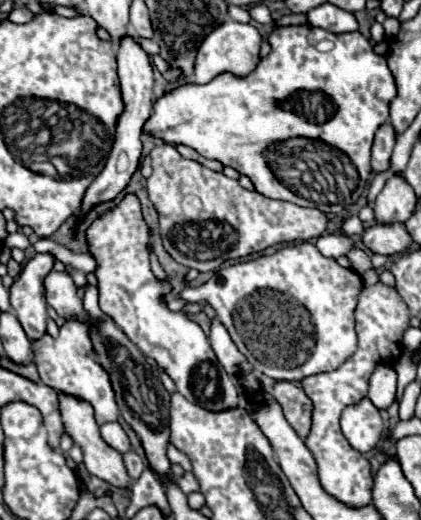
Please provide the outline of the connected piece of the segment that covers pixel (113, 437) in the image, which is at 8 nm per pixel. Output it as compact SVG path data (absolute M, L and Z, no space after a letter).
M119 422L103 424L103 426L101 426L101 436L103 436L103 440L105 440L111 448L115 448L115 450L121 452L121 454L125 454L125 452L131 450L129 438L127 438L127 434L125 434L125 430L121 428Z

